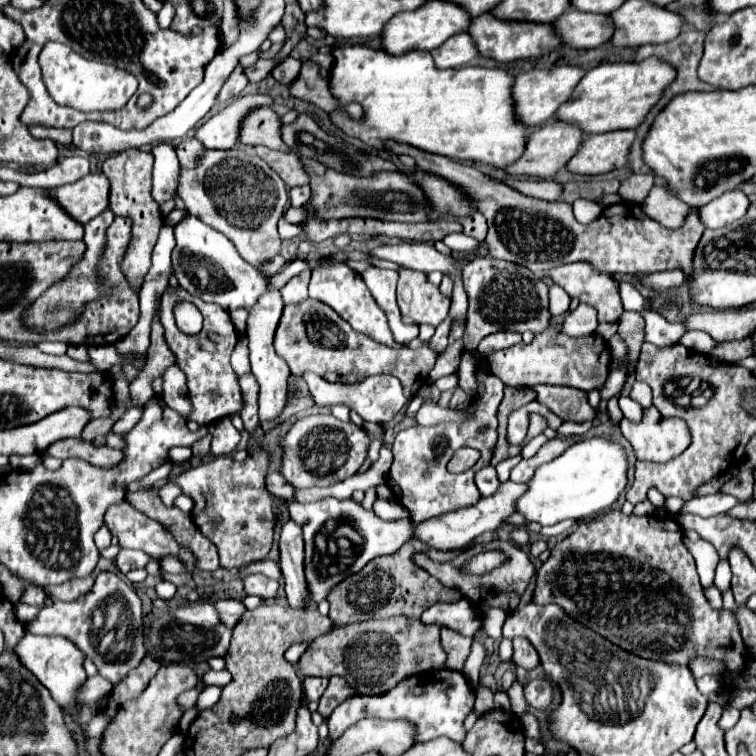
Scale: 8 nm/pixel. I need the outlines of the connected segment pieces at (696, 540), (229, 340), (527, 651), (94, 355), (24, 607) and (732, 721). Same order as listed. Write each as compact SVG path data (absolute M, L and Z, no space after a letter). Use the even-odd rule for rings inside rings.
M693 530L683 532L683 542L697 562L697 572L699 572L703 590L711 588L713 586L713 576L715 576L715 566L719 562L719 556L715 554L715 548L709 542L701 540Z
M167 286L161 298L161 324L165 328L165 338L173 354L176 364L187 376L187 386L191 392L191 420L197 424L211 424L213 420L219 420L223 416L229 416L239 410L241 406L241 390L237 384L237 376L229 364L229 356L237 344L237 332L233 322L229 320L227 310L215 304L201 302L201 298L195 298L181 286ZM179 300L193 302L199 312L203 314L203 330L199 334L183 334L173 320L173 306Z
M525 638L513 640L513 662L515 666L521 666L525 670L533 670L539 664L539 656L535 654L535 648Z
M91 346L89 356L91 356L91 364L101 372L107 372L113 364L121 364L119 354L115 354L115 346L97 346L97 348Z
M17 602L15 604L15 614L19 618L21 624L29 624L31 620L35 620L35 616L39 614L39 606L29 606L29 604L23 604L23 602Z
M727 706L727 708L723 710L723 716L721 716L721 720L719 720L719 726L721 726L723 730L731 730L731 728L737 724L737 720L739 720L739 710L733 708L733 706Z

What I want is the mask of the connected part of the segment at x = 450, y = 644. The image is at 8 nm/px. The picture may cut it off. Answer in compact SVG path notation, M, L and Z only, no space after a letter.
M443 628L441 632L443 632L441 642L443 642L445 650L447 650L447 666L445 668L461 672L463 664L465 664L465 658L471 652L473 638L463 638L461 634L455 634L455 632L447 630L447 628Z

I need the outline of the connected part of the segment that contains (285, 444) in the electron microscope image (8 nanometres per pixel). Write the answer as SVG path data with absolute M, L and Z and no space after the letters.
M313 414L299 418L281 442L283 464L281 474L295 488L331 486L353 476L367 458L369 436L353 422L341 422L333 414Z

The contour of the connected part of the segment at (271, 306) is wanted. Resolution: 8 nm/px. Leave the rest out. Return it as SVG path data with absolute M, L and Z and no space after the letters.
M273 290L273 292L263 294L263 298L259 298L259 302L249 312L249 320L247 320L247 338L249 338L249 350L251 350L251 372L255 374L259 386L261 386L259 418L263 422L279 418L287 406L287 388L289 388L291 372L289 372L289 366L285 364L285 360L279 358L275 354L275 348L273 348L273 334L275 334L277 322L281 318L281 310L283 310L281 294L279 294L279 290Z

